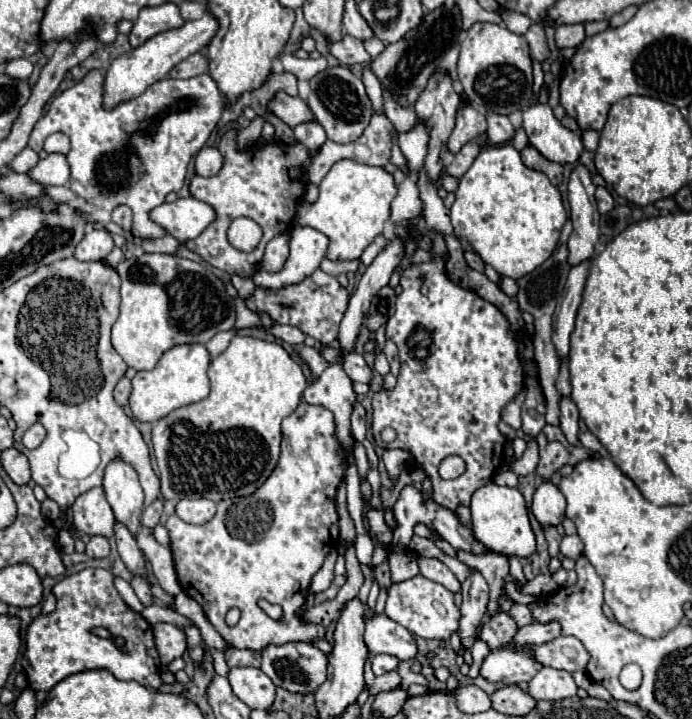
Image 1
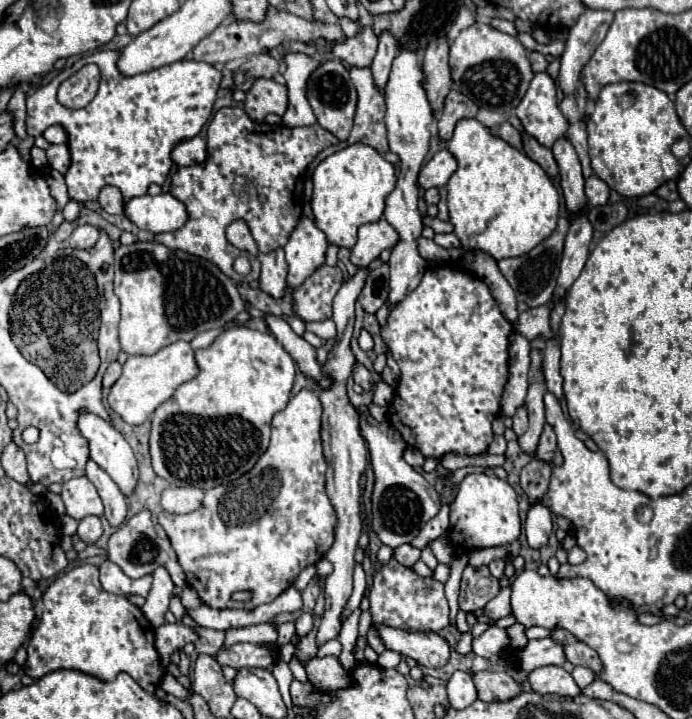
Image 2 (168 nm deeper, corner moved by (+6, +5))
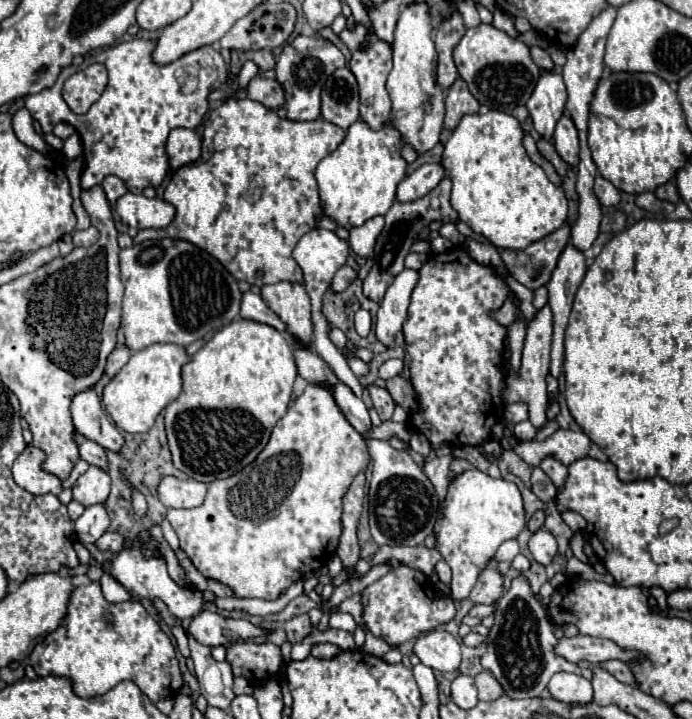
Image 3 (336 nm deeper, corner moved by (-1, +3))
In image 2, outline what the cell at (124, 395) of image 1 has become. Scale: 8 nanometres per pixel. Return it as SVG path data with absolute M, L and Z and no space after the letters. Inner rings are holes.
M117 361L109 363L109 367L105 371L105 377L103 377L103 393L107 393L111 389L111 385L119 379L119 375L121 375L121 365Z

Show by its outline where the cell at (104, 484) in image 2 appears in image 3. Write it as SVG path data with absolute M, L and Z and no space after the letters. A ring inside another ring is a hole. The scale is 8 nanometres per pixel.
M76 433L76 445L80 449L80 457L84 461L88 461L94 467L100 467L104 471L108 471L108 459L106 459L106 451L98 445L98 443L88 443L88 439L84 439L82 435Z

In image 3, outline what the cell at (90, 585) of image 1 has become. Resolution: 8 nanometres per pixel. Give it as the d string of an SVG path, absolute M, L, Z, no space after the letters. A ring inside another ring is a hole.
M98 581L72 591L68 613L64 615L60 627L30 653L30 665L40 677L68 677L80 697L104 695L120 681L130 679L154 703L162 697L176 697L180 693L182 673L174 661L176 655L170 637L160 629L156 619L142 607L142 603L108 603Z

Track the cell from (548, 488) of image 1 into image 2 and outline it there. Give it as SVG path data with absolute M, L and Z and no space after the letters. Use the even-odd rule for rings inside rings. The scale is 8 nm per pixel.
M537 503L529 509L525 519L525 535L531 549L541 549L551 535L551 511L547 505Z

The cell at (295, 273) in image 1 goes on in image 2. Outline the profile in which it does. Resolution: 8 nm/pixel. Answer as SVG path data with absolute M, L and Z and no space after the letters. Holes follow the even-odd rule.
M301 217L285 245L285 257L289 263L289 287L303 285L303 281L325 263L327 245L329 243L325 233L309 217Z

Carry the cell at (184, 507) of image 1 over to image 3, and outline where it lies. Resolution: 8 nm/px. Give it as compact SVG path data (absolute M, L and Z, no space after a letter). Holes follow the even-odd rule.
M164 477L158 487L160 501L172 509L200 507L206 499L206 491L208 491L208 487L204 483L198 483L194 479L182 481L176 477Z

